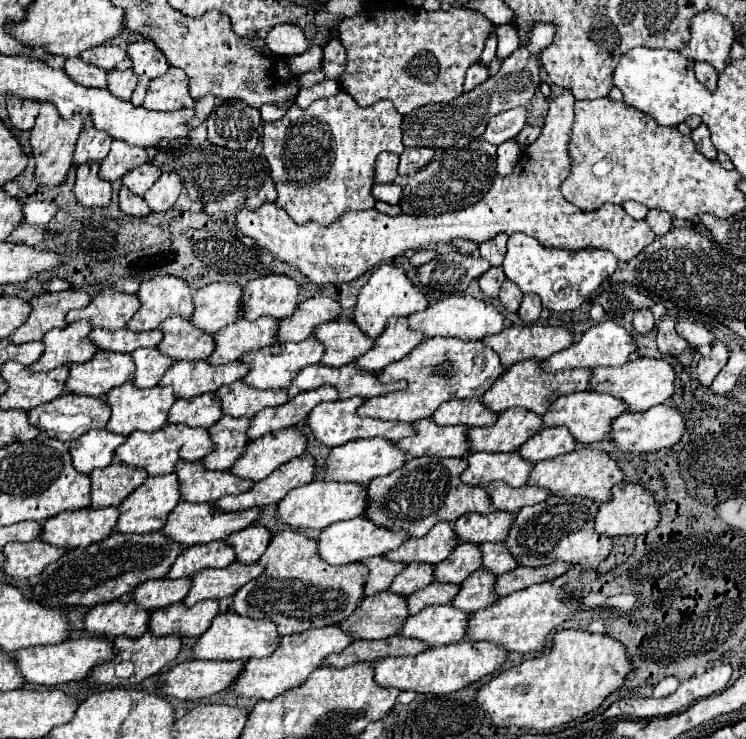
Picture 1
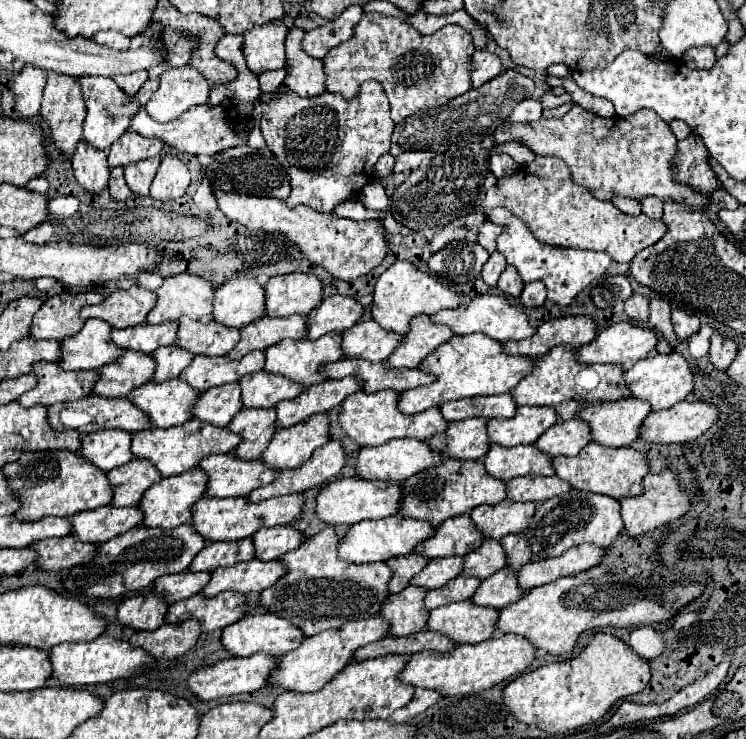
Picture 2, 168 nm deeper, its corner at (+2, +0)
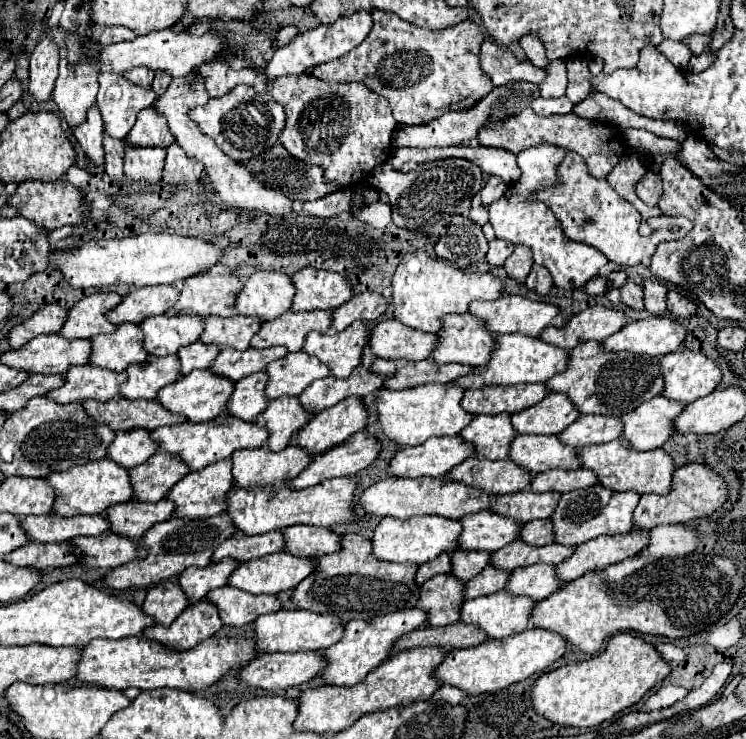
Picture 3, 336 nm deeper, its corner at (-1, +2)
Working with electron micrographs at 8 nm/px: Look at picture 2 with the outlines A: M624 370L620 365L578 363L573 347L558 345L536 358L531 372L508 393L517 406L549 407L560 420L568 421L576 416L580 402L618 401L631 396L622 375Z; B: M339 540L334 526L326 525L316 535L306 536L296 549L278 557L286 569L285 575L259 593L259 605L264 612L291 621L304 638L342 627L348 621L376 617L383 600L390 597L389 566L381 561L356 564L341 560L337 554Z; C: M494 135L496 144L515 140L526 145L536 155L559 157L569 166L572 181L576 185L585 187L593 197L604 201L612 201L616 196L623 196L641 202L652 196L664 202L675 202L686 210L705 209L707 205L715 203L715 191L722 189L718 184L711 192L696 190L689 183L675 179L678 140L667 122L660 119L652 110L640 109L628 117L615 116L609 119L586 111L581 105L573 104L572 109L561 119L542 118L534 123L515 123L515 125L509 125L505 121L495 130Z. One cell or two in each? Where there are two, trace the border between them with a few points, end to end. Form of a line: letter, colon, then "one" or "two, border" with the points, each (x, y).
A: one
B: one
C: one

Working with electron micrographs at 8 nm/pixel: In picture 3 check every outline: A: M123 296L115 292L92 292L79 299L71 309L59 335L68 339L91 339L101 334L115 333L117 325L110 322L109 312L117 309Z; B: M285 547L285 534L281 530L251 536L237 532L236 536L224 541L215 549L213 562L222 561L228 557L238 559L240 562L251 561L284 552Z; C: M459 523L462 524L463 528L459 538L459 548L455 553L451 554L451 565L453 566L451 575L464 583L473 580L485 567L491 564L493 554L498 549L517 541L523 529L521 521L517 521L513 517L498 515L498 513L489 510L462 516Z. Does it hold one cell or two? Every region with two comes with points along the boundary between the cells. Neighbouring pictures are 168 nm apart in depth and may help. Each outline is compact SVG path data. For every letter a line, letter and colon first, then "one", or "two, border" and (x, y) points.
A: one
B: one
C: two, border (459, 548), (487, 550), (492, 554)

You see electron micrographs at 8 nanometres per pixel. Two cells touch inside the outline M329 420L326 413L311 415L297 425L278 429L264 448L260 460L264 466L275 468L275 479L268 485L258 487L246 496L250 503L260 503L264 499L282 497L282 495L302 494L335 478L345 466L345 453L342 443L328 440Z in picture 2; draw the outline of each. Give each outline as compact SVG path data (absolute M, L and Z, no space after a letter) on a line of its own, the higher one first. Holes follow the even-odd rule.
M326 413L311 415L297 425L278 429L264 448L260 460L275 471L298 469L314 453L328 443L329 420Z
M328 440L328 443L315 449L314 453L298 469L278 471L268 485L258 487L246 496L250 503L260 503L264 499L282 495L302 494L335 478L345 466L345 453L342 443Z

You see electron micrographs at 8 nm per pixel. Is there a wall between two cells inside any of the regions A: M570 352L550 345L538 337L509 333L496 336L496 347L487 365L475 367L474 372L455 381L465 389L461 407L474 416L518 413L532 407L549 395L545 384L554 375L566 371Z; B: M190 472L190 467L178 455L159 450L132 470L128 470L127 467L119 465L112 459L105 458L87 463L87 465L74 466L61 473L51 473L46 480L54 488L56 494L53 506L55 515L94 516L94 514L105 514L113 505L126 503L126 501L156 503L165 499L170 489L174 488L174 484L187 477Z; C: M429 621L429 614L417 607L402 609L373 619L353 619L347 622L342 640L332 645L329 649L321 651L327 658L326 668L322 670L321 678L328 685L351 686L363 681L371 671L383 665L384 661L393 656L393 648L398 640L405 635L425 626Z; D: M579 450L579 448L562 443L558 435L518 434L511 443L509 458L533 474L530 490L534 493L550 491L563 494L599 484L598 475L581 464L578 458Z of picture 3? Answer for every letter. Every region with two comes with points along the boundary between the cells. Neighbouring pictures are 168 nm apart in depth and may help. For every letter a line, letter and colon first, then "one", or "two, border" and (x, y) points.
A: two, border (544, 383), (486, 384), (465, 390)
B: two, border (129, 470), (129, 478), (135, 499)
C: one
D: two, border (582, 467), (574, 469), (550, 468), (533, 474)

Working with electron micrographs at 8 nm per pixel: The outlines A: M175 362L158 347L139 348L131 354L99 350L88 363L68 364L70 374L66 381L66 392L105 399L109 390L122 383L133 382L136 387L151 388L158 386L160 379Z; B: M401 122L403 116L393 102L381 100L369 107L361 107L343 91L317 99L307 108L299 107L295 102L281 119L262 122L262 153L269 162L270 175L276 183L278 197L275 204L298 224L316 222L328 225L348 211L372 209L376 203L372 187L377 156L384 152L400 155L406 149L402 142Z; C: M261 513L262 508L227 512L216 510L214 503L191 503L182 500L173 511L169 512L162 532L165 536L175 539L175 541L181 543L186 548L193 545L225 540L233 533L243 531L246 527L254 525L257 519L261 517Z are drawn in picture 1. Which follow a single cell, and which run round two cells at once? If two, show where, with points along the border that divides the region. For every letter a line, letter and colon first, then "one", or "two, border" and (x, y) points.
A: two, border (131, 354), (130, 357), (135, 366), (132, 381)
B: one
C: one

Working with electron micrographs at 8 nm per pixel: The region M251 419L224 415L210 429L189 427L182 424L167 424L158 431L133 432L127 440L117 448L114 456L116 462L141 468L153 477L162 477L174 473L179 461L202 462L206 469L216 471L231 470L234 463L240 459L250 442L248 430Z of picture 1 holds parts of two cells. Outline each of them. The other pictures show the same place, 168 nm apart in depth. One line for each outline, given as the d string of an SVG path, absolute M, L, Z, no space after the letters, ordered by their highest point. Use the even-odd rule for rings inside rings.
M224 415L208 429L208 434L215 444L215 449L202 460L206 469L216 471L231 470L240 459L250 442L248 430L251 419Z
M167 424L151 433L141 431L131 433L127 436L127 440L117 448L114 458L120 464L145 470L149 476L162 477L174 473L179 461L202 462L214 449L215 444L207 429L182 424Z

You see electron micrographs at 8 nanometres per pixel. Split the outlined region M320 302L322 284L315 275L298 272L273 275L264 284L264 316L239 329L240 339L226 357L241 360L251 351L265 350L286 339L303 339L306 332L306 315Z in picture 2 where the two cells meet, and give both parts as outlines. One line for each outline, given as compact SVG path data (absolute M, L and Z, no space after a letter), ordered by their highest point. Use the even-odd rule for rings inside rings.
M309 273L273 275L264 284L264 314L269 317L307 315L320 302L321 281Z
M306 315L261 318L239 329L240 339L226 355L228 359L241 360L244 355L255 350L265 350L286 339L299 340L305 337Z

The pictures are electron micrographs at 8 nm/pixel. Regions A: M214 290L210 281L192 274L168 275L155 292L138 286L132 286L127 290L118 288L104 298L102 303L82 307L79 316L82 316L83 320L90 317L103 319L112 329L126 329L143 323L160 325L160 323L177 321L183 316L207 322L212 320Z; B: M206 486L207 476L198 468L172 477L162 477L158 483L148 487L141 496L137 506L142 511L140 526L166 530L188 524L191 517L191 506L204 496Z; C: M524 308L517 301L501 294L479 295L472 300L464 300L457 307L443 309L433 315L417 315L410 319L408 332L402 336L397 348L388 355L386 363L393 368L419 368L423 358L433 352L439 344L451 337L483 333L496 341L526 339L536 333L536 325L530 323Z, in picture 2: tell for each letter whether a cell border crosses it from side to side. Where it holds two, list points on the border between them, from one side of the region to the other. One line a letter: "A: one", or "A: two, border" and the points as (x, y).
A: two, border (155, 292), (155, 302), (146, 313), (145, 322)
B: one
C: two, border (428, 315), (433, 322), (446, 326), (454, 335)

